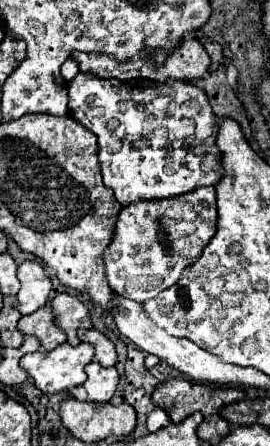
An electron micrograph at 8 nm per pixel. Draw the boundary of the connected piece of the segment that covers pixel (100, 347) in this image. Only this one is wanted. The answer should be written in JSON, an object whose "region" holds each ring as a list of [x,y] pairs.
{"region":[[[83,329],[77,331],[77,337],[81,341],[87,341],[95,347],[95,361],[101,363],[103,367],[113,367],[117,361],[117,353],[115,353],[115,345],[97,329]]]}

